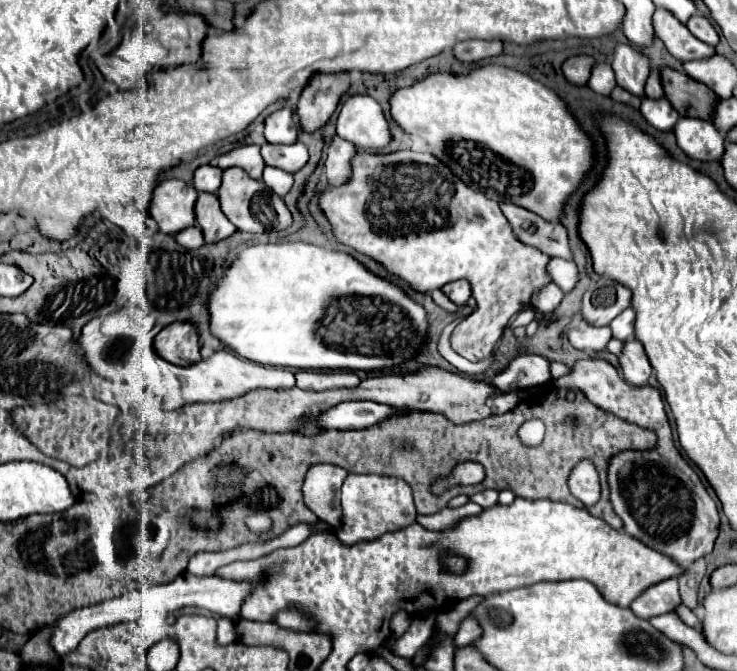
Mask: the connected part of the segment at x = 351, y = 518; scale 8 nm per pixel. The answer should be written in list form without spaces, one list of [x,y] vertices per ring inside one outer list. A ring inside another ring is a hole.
[[[347,475],[343,483],[343,527],[335,533],[343,545],[373,541],[383,533],[415,523],[417,511],[411,497],[411,487],[397,477],[379,475]]]

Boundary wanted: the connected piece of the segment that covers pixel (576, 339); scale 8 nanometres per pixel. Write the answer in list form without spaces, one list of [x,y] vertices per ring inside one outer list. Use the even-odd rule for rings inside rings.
[[[575,313],[571,323],[565,327],[565,337],[575,349],[591,349],[591,351],[603,351],[607,341],[611,339],[609,327],[593,327],[585,323],[581,313]]]

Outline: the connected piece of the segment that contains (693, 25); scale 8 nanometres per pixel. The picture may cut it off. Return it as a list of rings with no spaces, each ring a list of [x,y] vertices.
[[[693,15],[693,17],[687,21],[687,29],[689,29],[699,41],[703,41],[703,43],[707,43],[707,45],[713,45],[713,47],[715,47],[717,41],[719,41],[717,31],[715,31],[713,23],[711,23],[707,17]]]

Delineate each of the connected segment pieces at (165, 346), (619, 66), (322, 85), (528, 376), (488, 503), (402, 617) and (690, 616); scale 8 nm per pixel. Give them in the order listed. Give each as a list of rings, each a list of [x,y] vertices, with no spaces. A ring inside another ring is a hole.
[[[171,323],[161,329],[153,341],[157,355],[173,365],[193,365],[201,361],[199,355],[199,335],[191,323]]]
[[[617,43],[613,51],[613,71],[623,89],[633,95],[643,95],[643,87],[651,71],[649,57],[635,51],[627,43]]]
[[[349,73],[315,75],[303,89],[297,103],[297,119],[303,131],[317,131],[325,127],[333,115],[341,95],[349,89]]]
[[[523,353],[517,355],[505,371],[495,375],[491,383],[501,391],[519,391],[529,387],[543,387],[551,381],[549,371],[549,359],[535,355],[535,353]]]
[[[481,491],[481,493],[471,495],[469,501],[481,505],[483,509],[487,509],[487,507],[495,507],[495,503],[497,503],[497,495],[499,495],[497,491]]]
[[[395,611],[393,619],[391,619],[391,635],[394,638],[399,638],[409,629],[409,623],[411,623],[409,613],[405,613],[405,611]]]
[[[679,605],[675,611],[677,611],[677,615],[679,615],[687,625],[691,625],[691,627],[699,627],[699,629],[701,629],[701,621],[695,617],[695,613],[693,613],[691,609],[687,609],[685,605]]]

